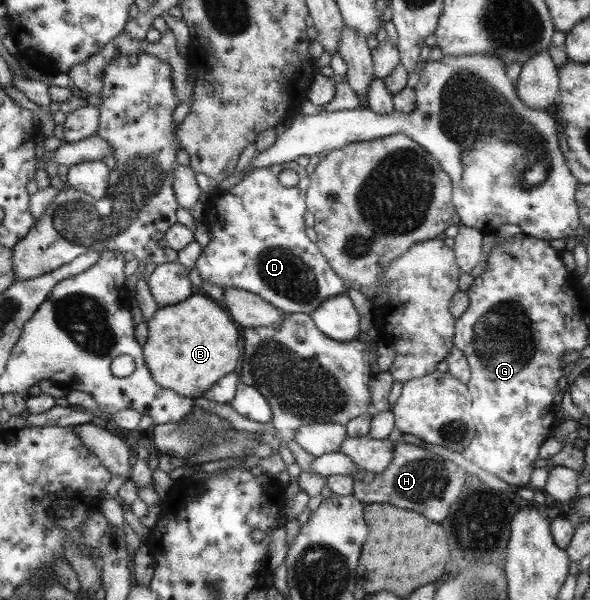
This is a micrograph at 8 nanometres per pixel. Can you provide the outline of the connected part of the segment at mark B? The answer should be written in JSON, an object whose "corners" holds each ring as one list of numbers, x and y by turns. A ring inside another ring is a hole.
{"corners":[[199,292,184,301,158,307,147,328,149,334,143,349,148,369,153,370,153,378,161,386,177,390,177,395,199,399,207,388,237,366,239,332,235,324,215,301,199,296]]}

